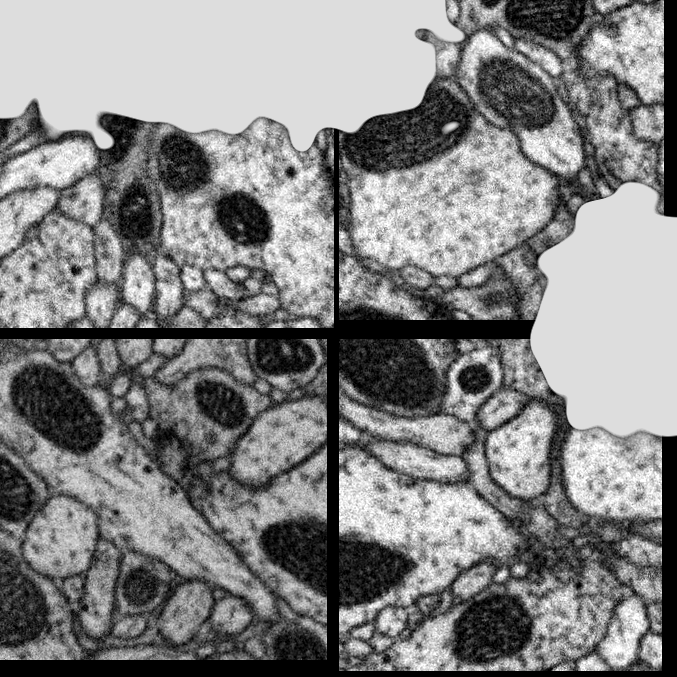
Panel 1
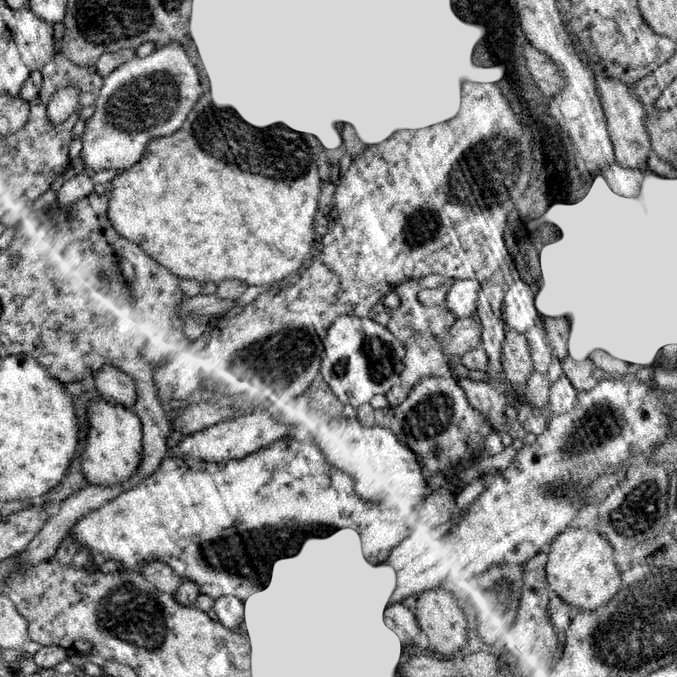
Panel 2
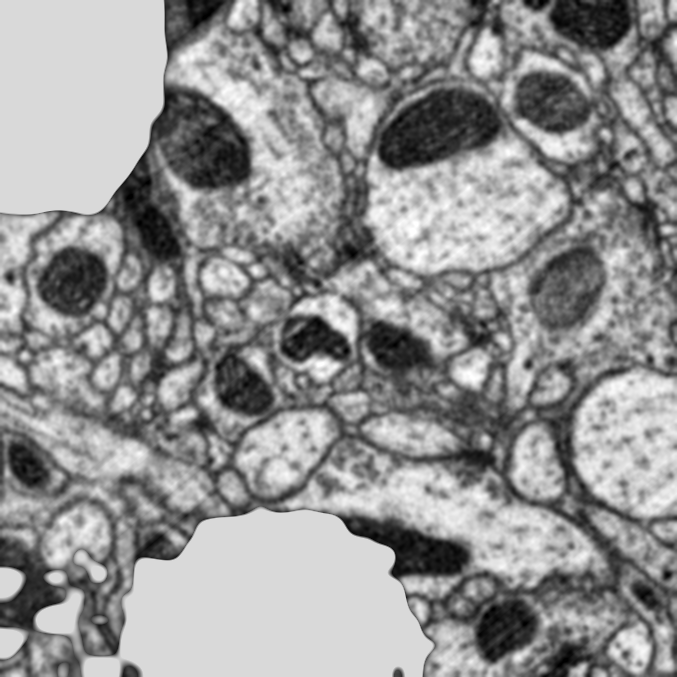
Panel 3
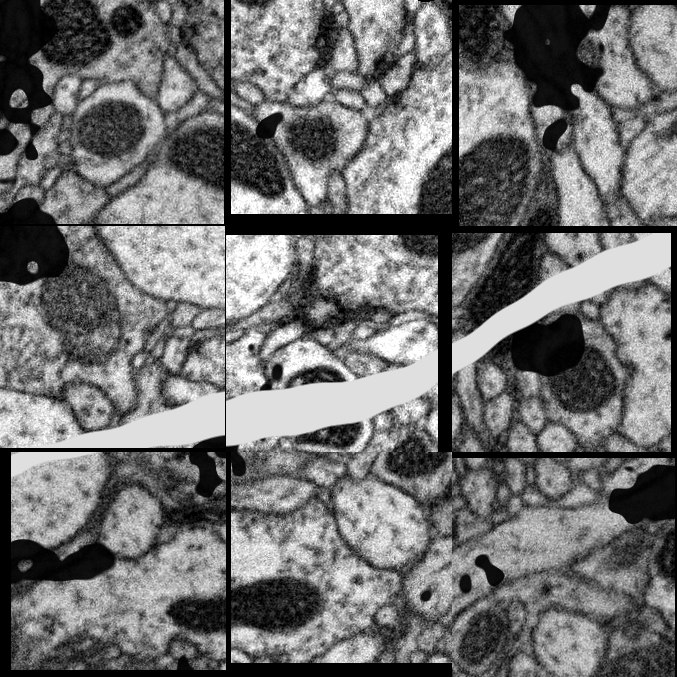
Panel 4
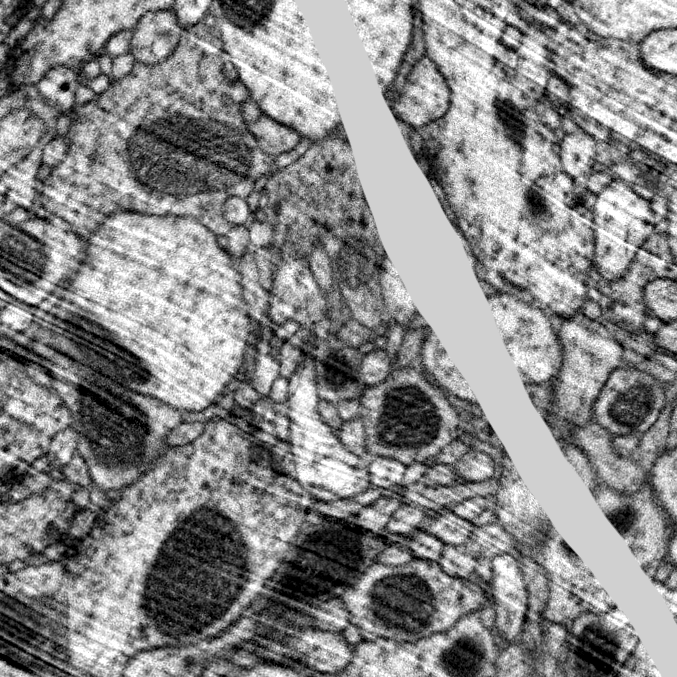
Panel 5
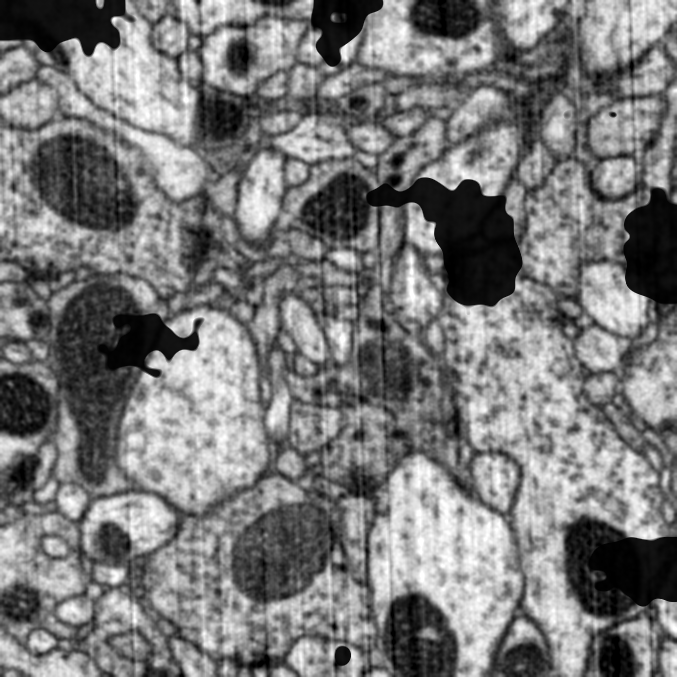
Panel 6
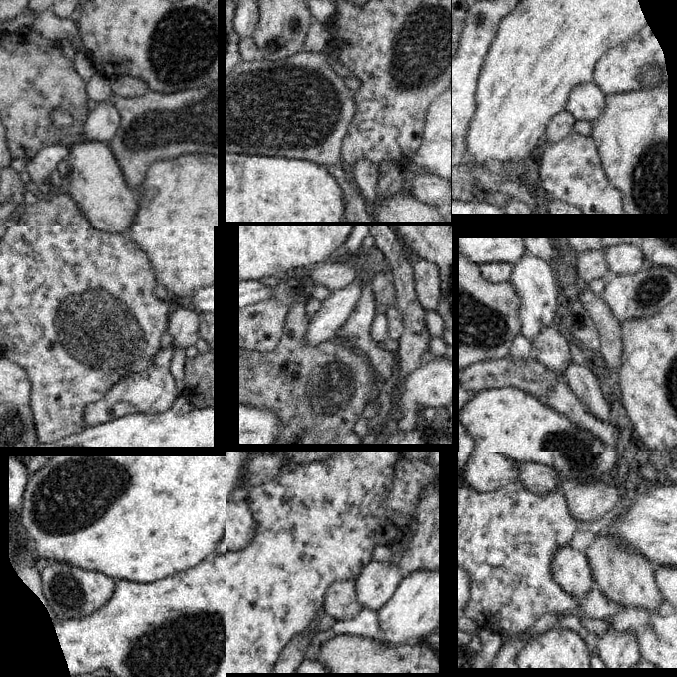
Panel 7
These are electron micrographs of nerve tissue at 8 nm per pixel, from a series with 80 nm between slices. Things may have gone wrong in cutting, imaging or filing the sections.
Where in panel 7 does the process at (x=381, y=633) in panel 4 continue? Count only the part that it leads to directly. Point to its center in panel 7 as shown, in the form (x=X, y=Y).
(x=415, y=610)

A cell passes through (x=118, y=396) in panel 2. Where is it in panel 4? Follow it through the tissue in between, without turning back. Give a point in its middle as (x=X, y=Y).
(x=92, y=412)

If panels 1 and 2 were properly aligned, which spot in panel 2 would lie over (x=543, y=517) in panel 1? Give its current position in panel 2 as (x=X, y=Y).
(x=80, y=497)

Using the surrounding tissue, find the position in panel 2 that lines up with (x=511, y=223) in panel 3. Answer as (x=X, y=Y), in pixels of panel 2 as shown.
(x=177, y=228)

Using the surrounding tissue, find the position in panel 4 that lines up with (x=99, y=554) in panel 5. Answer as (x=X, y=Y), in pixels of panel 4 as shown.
(x=430, y=90)

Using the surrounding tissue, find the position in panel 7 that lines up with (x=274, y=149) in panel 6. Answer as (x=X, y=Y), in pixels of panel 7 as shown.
(x=510, y=247)

